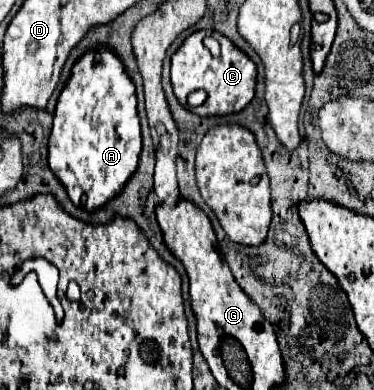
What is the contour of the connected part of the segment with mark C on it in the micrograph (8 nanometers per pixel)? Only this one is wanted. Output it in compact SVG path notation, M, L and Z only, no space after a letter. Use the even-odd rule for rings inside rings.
M199 30L193 32L181 46L179 50L173 54L171 58L171 84L173 84L173 92L177 96L177 100L189 108L193 114L199 116L223 116L223 114L233 114L233 112L241 112L255 96L255 78L257 78L257 68L255 64L249 60L249 56L245 52L241 52L235 44L231 44L229 38L225 38L219 32L213 32L213 36L217 38L217 42L221 44L221 56L215 58L211 56L211 52L203 46L203 38L209 36L209 30ZM193 90L207 90L209 98L205 104L191 108L187 104L187 94Z

